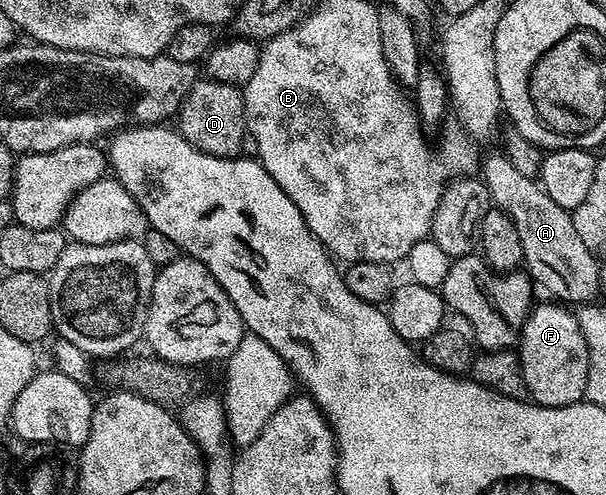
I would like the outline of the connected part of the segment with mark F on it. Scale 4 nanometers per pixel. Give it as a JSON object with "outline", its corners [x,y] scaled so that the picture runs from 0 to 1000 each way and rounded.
{"outline":[[[888,610],[875,626],[873,642],[856,671],[860,752],[871,804],[878,812],[896,822],[934,822],[965,806],[972,707],[950,634],[924,610],[904,610]]]}

